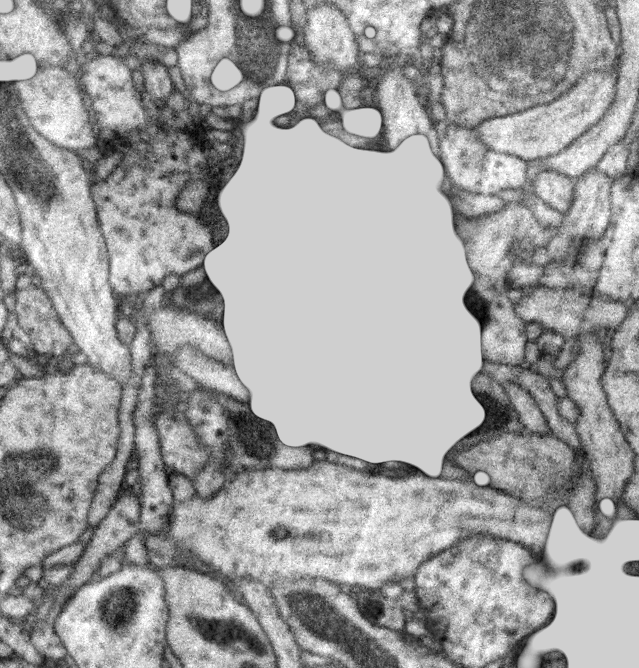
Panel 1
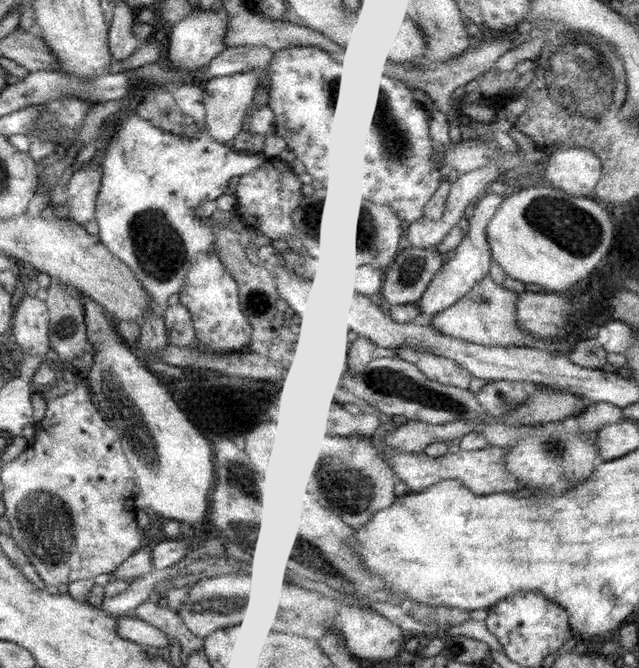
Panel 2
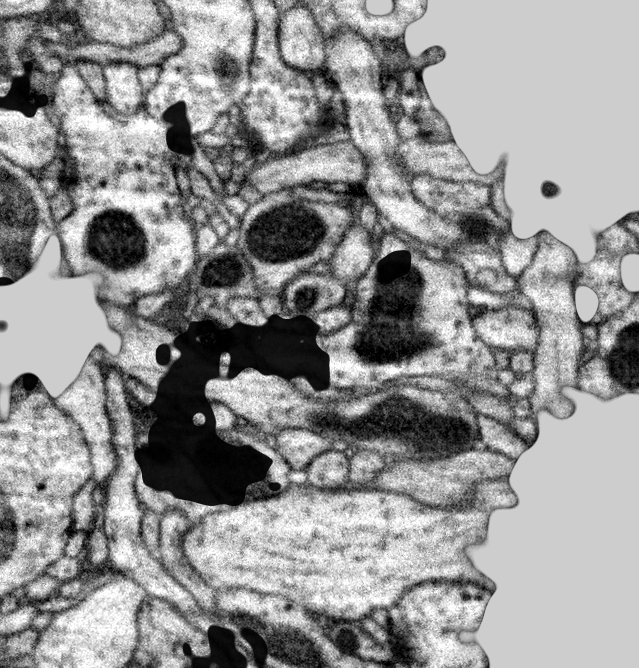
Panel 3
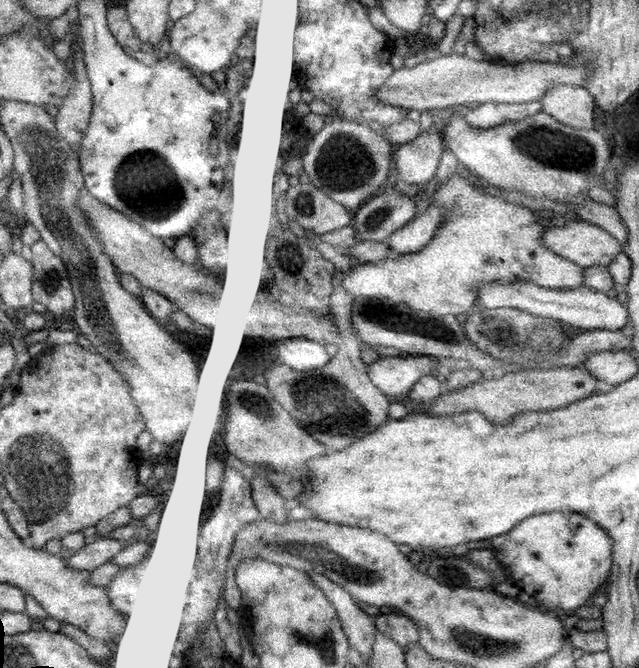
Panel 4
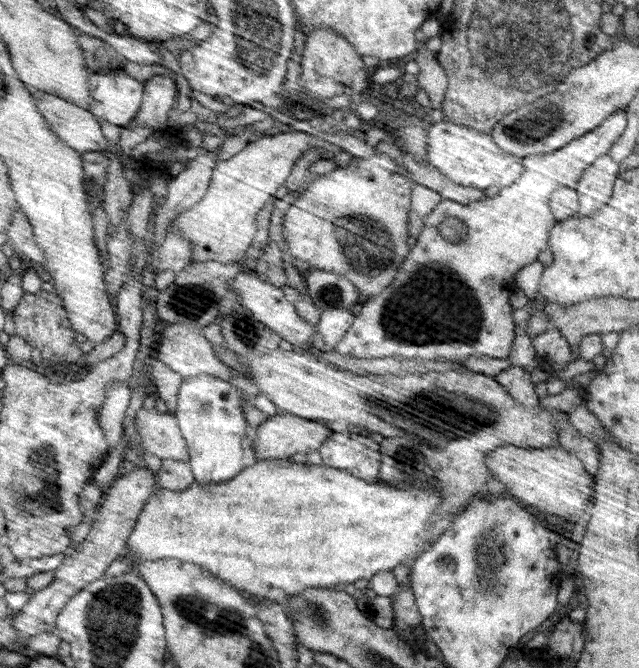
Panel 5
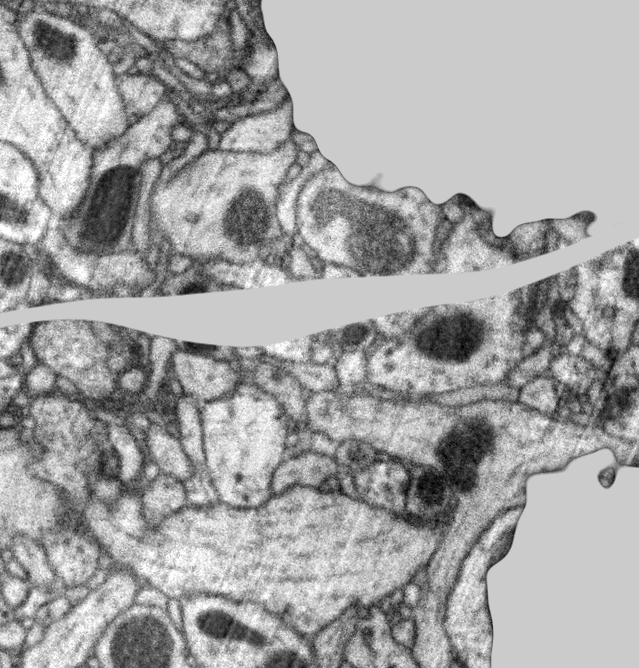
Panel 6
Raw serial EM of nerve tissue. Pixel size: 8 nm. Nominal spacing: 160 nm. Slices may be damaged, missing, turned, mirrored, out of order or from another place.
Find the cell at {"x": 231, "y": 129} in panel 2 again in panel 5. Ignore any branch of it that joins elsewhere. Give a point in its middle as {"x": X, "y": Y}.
{"x": 243, "y": 62}

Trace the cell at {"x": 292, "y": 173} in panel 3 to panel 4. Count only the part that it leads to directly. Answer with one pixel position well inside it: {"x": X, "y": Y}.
{"x": 446, "y": 81}

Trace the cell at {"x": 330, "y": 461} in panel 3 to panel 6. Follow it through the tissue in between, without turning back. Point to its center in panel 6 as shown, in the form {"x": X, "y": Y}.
{"x": 384, "y": 484}

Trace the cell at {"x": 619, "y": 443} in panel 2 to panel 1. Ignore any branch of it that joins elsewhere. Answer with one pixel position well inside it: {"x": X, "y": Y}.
{"x": 531, "y": 419}

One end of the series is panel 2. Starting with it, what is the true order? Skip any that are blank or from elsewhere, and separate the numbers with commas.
2, 4, 3, 1, 5, 6

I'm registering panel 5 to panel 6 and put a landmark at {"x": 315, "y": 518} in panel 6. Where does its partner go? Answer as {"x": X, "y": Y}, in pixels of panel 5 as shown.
{"x": 286, "y": 491}

